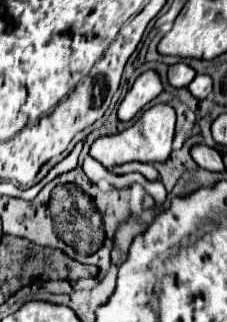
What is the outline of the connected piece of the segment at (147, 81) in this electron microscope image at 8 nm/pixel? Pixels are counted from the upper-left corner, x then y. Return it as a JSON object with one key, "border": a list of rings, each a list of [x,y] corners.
{"border":[[[155,70],[143,72],[143,74],[135,80],[135,84],[133,84],[133,88],[127,92],[127,96],[123,98],[123,102],[121,102],[121,106],[119,106],[119,112],[117,112],[119,120],[131,120],[131,118],[135,118],[135,114],[137,114],[145,104],[149,104],[153,98],[157,98],[161,92],[163,92],[163,82],[161,82],[159,74],[157,74]]]}

